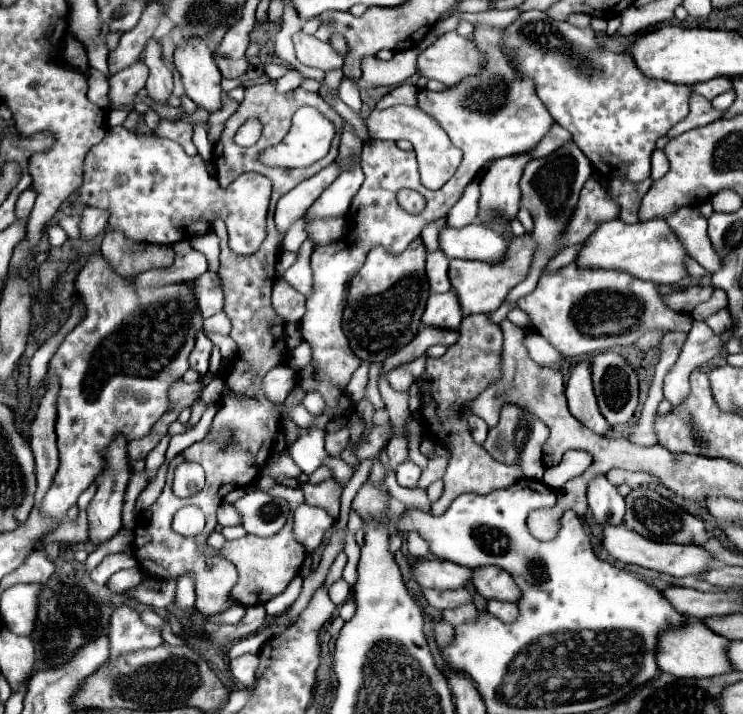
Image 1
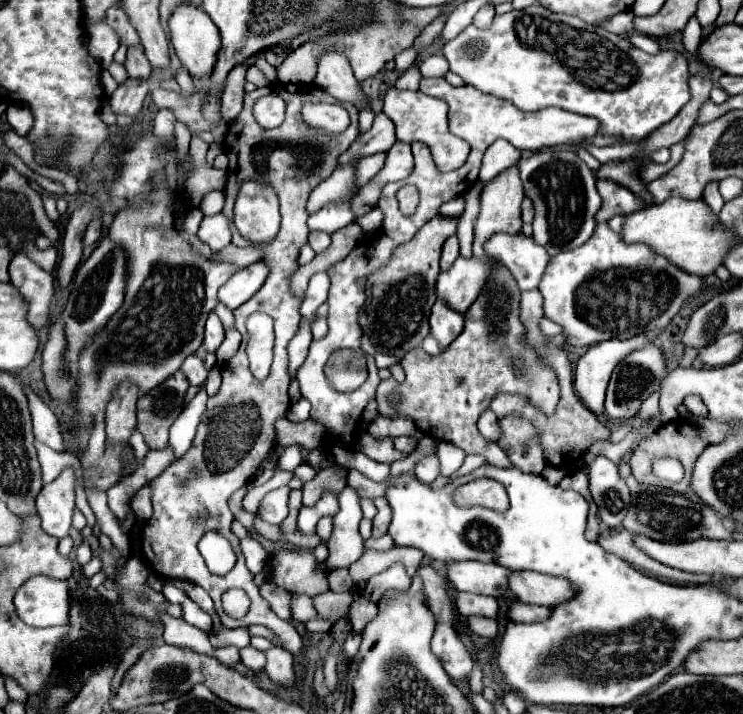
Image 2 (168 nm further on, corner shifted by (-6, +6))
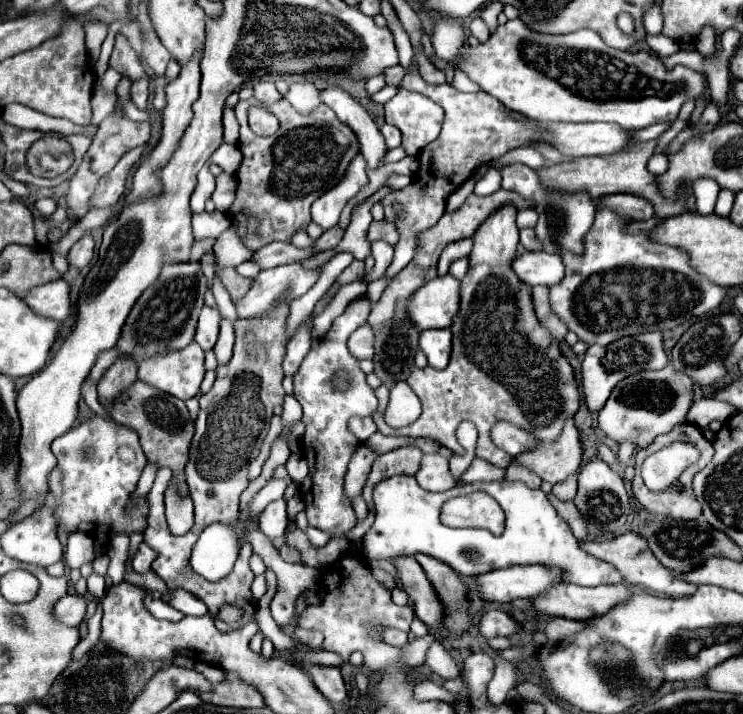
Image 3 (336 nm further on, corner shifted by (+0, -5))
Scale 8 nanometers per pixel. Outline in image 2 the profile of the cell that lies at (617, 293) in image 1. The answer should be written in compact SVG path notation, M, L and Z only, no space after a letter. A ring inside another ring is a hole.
M598 223L596 233L584 245L552 257L538 291L544 297L544 315L562 327L566 343L572 347L590 347L600 341L628 339L668 327L682 303L702 291L702 279L680 271L664 257L652 253L646 245L624 245L618 233L610 231L606 223Z

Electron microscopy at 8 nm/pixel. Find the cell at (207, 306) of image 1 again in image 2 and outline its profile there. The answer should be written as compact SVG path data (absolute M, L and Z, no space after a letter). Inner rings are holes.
M262 261L252 263L240 271L236 271L222 287L218 293L220 303L224 303L228 309L236 309L242 303L246 303L264 283L268 275L268 269Z

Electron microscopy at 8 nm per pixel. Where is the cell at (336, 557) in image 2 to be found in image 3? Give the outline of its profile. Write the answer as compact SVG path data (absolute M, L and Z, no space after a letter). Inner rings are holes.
M360 444L358 450L354 452L350 464L348 464L348 474L346 474L346 496L354 500L358 494L362 494L362 486L370 474L370 468L376 460L376 452L368 448L366 444Z

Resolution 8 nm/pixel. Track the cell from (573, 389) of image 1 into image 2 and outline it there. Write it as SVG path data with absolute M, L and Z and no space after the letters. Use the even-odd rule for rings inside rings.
M644 335L630 337L626 341L602 341L592 345L576 363L574 389L580 401L596 415L604 413L604 393L612 369L634 349L646 347L648 341Z

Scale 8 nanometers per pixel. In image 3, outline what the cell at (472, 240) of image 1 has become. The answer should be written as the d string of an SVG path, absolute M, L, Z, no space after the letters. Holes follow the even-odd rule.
M526 252L512 262L512 268L518 278L530 286L552 286L558 284L564 276L562 258L548 252Z

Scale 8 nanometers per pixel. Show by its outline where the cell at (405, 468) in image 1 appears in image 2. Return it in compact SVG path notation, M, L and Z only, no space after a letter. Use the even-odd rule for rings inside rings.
M428 455L424 459L420 459L414 467L414 477L422 483L432 483L436 477L440 475L438 471L438 459L436 455Z

